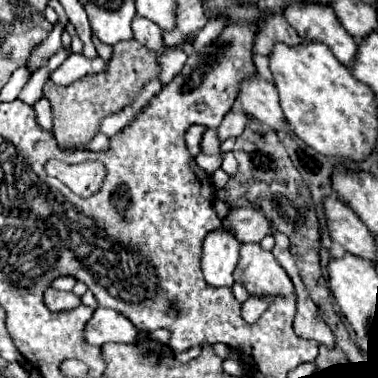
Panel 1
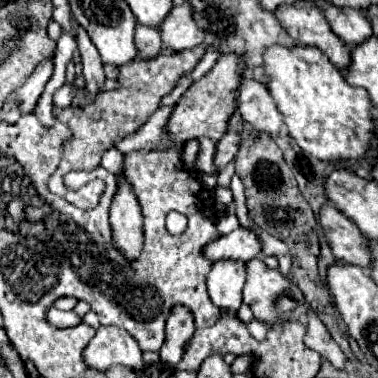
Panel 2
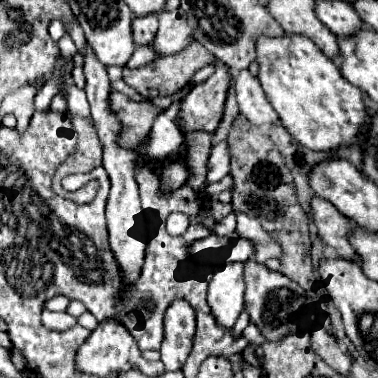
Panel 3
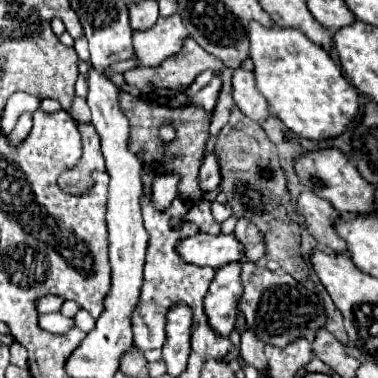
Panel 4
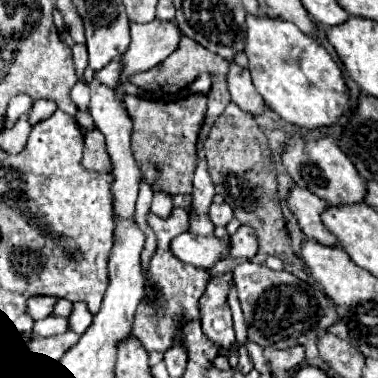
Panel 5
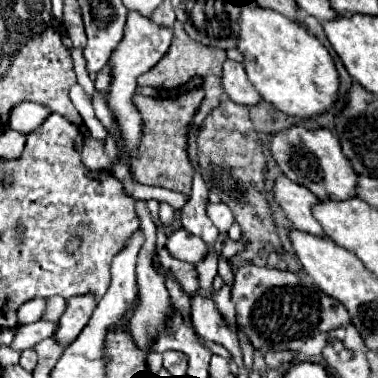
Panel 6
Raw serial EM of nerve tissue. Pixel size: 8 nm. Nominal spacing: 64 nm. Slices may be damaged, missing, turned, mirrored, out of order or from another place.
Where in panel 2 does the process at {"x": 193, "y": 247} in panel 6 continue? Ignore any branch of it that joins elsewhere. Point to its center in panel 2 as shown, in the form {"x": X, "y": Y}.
{"x": 241, "y": 245}

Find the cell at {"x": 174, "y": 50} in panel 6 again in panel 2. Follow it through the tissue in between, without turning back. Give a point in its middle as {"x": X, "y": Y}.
{"x": 119, "y": 114}

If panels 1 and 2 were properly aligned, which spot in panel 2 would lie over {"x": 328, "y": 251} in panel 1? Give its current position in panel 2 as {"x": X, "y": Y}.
{"x": 334, "y": 265}

